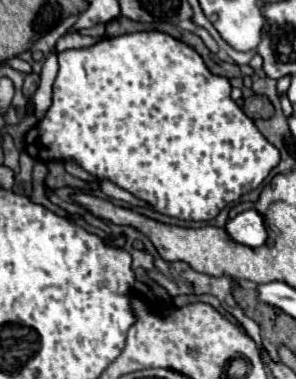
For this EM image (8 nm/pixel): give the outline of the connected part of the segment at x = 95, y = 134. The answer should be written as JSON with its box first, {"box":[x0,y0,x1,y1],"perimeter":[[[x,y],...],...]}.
{"box":[24,32,280,222],"perimeter":[[[134,32],[134,34],[124,34],[118,38],[104,38],[90,48],[60,52],[58,62],[60,62],[60,70],[58,70],[58,76],[52,86],[52,106],[48,108],[44,118],[34,128],[30,128],[26,132],[26,138],[24,138],[24,150],[34,160],[76,162],[80,168],[84,168],[88,174],[92,174],[96,180],[110,180],[110,182],[118,184],[120,188],[132,192],[140,200],[146,200],[158,212],[186,220],[186,222],[214,220],[224,206],[228,206],[230,202],[236,202],[242,194],[258,188],[266,180],[266,176],[272,172],[272,168],[276,168],[280,162],[280,152],[262,136],[262,132],[256,128],[256,124],[232,100],[230,80],[224,76],[212,74],[194,48],[186,46],[184,42],[178,42],[176,38],[172,38],[164,32]]]}

